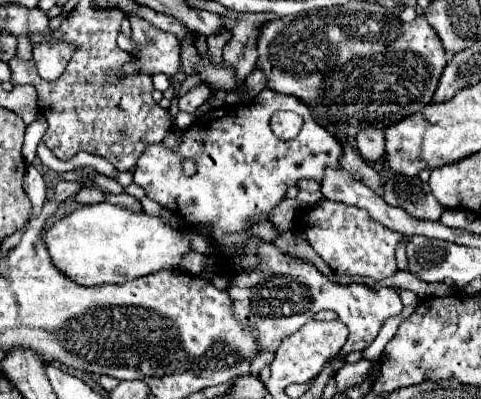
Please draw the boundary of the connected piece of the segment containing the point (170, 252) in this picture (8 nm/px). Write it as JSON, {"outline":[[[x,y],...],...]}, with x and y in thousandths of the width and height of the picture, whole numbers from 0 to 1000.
{"outline":[[[198,509],[198,514],[164,519],[160,529],[127,544],[102,574],[94,574],[85,599],[102,629],[114,669],[160,714],[256,709],[277,694],[306,689],[314,679],[331,679],[331,674],[347,674],[347,669],[368,674],[380,634],[397,629],[393,604],[380,589],[372,589],[372,574],[356,569],[335,544],[314,544],[301,529],[277,534],[256,519],[239,519],[231,509]]]}

